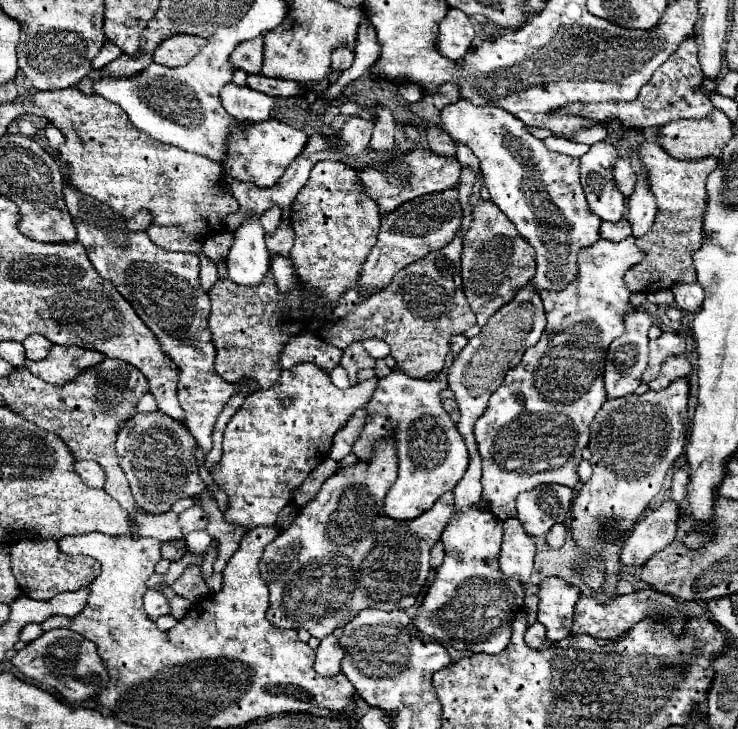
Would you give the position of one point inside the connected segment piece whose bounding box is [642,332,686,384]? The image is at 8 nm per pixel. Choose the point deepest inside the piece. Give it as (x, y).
(669, 344)

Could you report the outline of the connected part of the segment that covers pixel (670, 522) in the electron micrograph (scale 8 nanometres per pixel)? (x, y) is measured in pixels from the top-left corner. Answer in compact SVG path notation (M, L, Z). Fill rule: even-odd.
M666 500L656 510L646 512L624 540L620 564L624 568L640 568L650 556L664 550L676 536L676 516L678 506L672 500Z

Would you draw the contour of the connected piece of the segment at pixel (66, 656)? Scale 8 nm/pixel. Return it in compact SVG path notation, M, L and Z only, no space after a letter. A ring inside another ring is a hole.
M50 630L44 632L40 638L32 640L26 648L16 652L12 658L12 664L30 680L46 684L60 692L70 702L84 702L90 698L96 698L100 690L108 684L108 668L104 660L98 654L98 648L94 642L86 640L74 630Z

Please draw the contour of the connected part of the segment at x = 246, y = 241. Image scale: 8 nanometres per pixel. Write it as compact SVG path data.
M244 220L234 232L234 244L228 252L228 278L240 286L262 284L270 270L270 254L264 242L260 220Z

